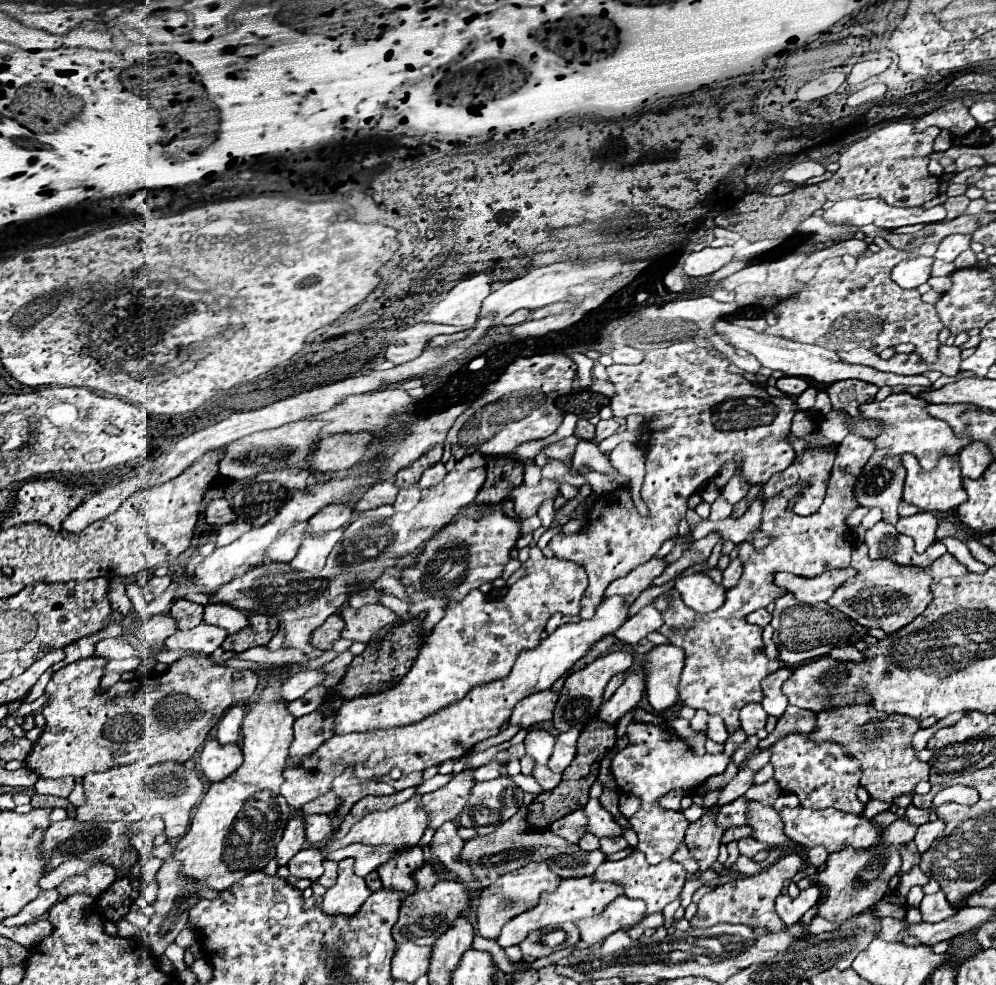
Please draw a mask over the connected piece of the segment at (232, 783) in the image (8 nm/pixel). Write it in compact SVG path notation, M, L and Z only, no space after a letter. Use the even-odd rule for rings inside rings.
M274 667L270 669L270 679L262 695L252 703L250 711L244 717L242 723L242 753L244 753L244 763L228 775L224 781L216 781L208 787L206 795L202 797L200 805L194 811L192 823L186 831L186 835L176 843L174 849L174 859L182 863L180 875L194 879L196 883L214 889L214 891L226 891L234 883L238 883L242 877L246 877L252 871L262 871L270 859L276 855L276 845L284 833L284 825L290 819L292 811L288 803L280 797L280 785L284 783L282 771L288 759L288 749L294 739L292 735L292 723L294 715L288 713L288 701L282 699L282 683L288 679L288 669Z

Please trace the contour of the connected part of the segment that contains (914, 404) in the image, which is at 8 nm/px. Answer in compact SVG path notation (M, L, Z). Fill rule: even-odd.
M892 393L884 401L872 401L864 405L860 417L880 417L882 421L882 433L874 441L876 449L888 449L892 455L904 455L904 453L914 453L922 465L936 465L940 457L948 455L954 457L958 455L964 447L972 443L972 439L966 437L956 437L952 427L936 417L930 417L928 411L928 401L914 397L910 393Z

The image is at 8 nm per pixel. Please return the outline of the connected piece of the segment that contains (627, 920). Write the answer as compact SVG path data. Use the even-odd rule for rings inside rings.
M618 897L616 901L612 901L612 905L608 905L608 909L604 909L604 913L578 921L576 925L580 929L582 941L586 941L588 945L600 945L614 931L636 927L644 919L644 915L644 901Z

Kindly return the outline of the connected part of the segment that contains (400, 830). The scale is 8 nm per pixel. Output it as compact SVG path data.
M420 795L408 799L406 803L392 807L388 811L374 811L370 815L366 815L364 819L360 819L342 839L338 841L330 841L324 845L322 855L328 855L330 851L336 851L340 847L352 845L352 843L364 843L364 845L396 845L396 847L410 847L410 845L418 845L426 825L428 825L428 817L424 817L424 813L420 813L418 809L420 803Z

